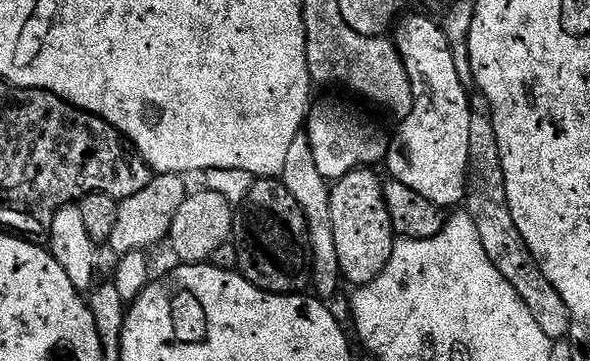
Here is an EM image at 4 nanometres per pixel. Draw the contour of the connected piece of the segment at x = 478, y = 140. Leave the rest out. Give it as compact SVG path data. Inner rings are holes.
M477 94L469 101L471 114L471 150L469 151L469 183L465 186L464 207L475 222L475 230L479 230L479 238L483 242L483 250L487 250L487 258L495 262L495 270L515 286L519 298L527 302L527 310L539 322L543 334L551 341L564 340L568 337L571 326L571 314L567 310L567 302L559 298L559 290L543 278L543 270L535 262L531 250L523 242L519 230L515 227L515 218L511 218L511 210L507 202L507 182L503 182L503 162L499 162L499 138L495 138L493 114L489 110L487 98Z

